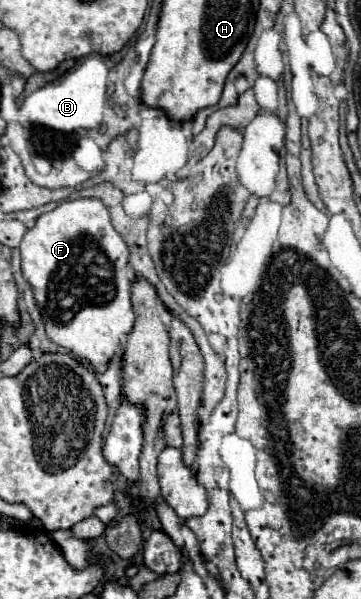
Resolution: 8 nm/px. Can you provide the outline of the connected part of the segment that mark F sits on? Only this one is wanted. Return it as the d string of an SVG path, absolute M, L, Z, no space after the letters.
M76 198L62 202L60 206L42 214L36 220L36 226L26 232L20 244L20 252L22 276L30 282L34 290L34 300L38 304L40 316L44 318L46 336L54 344L72 352L76 358L88 362L96 372L104 372L114 356L124 354L124 336L128 336L134 326L128 270L130 250L120 234L112 228L106 206L96 198Z

